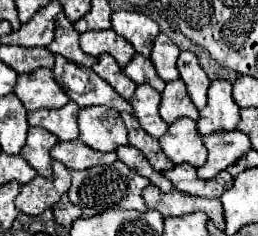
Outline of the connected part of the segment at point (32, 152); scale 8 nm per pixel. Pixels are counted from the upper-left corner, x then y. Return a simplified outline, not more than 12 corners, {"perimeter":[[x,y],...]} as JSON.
{"perimeter":[[28,130],[22,156],[44,178],[52,176],[50,150],[58,138]]}

